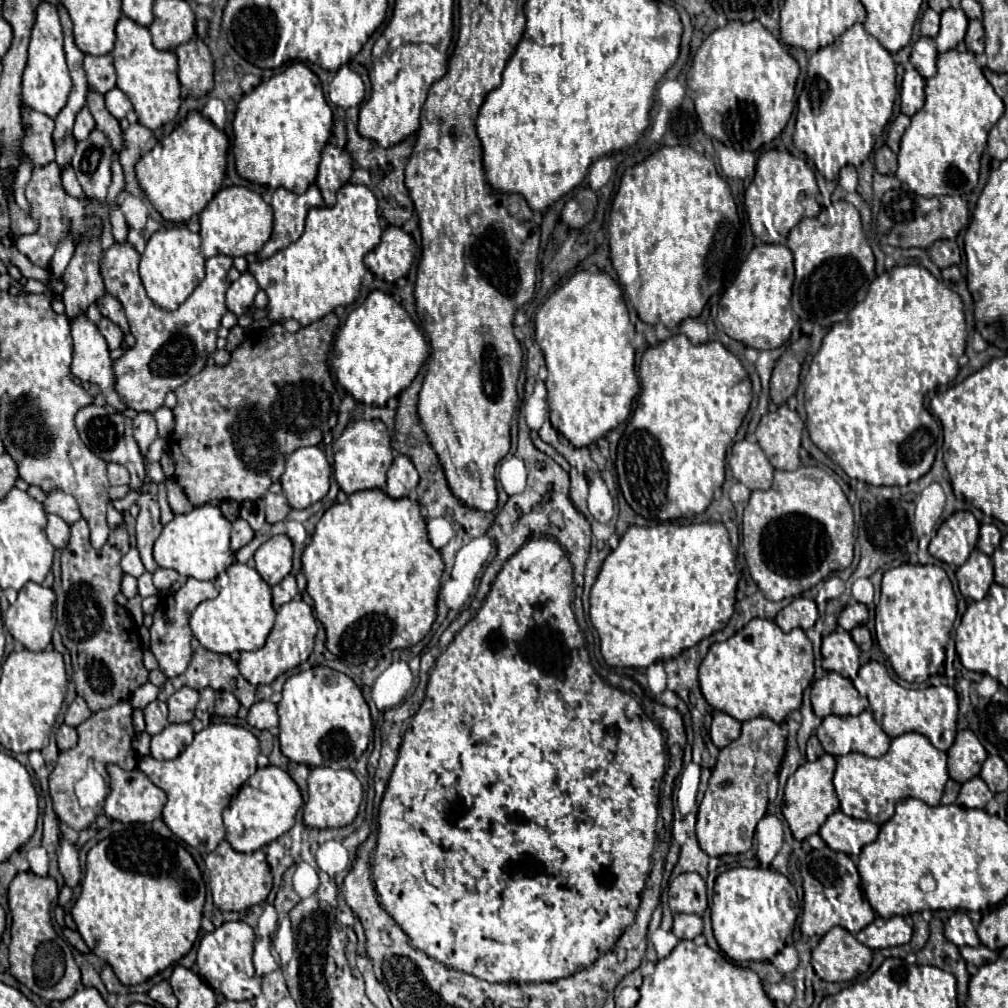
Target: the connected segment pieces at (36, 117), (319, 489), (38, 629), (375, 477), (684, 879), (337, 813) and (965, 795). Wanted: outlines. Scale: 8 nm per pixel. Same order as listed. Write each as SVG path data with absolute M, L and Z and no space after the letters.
M25 108L23 124L25 124L25 136L21 152L31 156L35 166L45 166L51 160L55 160L53 120L41 112Z
M309 446L289 454L279 482L291 508L309 508L327 494L329 480L331 464L325 452L317 446Z
M27 582L19 590L15 604L11 604L5 612L3 624L27 650L41 652L51 644L51 634L55 628L53 604L55 594L51 588Z
M357 420L351 422L345 432L335 440L333 444L335 456L333 456L333 474L339 484L339 488L351 496L361 490L383 490L385 488L385 474L393 462L393 450L391 450L391 438L381 420Z
M679 874L669 884L669 906L673 914L703 914L707 908L707 888L699 874Z
M313 768L307 780L309 796L303 808L303 824L309 828L343 828L349 826L361 806L363 788L357 776L351 770L333 770L333 768Z
M975 776L971 780L967 780L963 786L961 786L961 792L959 792L959 798L957 798L957 804L959 806L965 806L965 808L985 808L985 804L993 798L991 790L987 788L987 784Z

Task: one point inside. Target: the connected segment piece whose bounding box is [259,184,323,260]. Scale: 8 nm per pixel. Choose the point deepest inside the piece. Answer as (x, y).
(290, 209)

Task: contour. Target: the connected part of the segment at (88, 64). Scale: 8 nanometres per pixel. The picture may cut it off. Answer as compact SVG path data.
M87 54L83 60L83 68L87 74L87 84L93 92L105 94L115 86L115 68L113 68L113 56L91 56Z

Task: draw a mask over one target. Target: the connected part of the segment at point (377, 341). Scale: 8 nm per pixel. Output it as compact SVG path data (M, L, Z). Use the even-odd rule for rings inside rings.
M373 290L367 300L347 316L337 332L331 368L337 382L357 402L367 406L385 406L389 398L395 398L409 388L427 354L425 336L405 308L389 294Z

